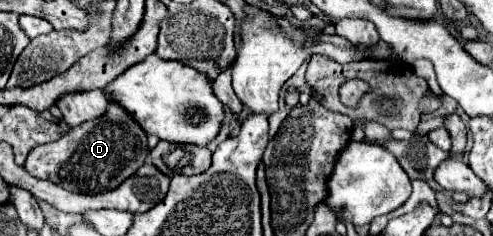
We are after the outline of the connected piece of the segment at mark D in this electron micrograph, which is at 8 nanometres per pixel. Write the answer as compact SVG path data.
M108 97L106 113L94 121L84 121L82 125L70 127L70 131L60 137L60 141L34 147L24 169L38 179L48 179L64 187L66 191L98 195L116 189L122 185L122 181L132 177L148 159L148 153L150 149L146 131L142 131L138 121L134 121L134 117L130 117L122 105Z

